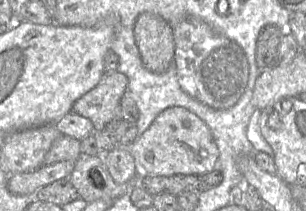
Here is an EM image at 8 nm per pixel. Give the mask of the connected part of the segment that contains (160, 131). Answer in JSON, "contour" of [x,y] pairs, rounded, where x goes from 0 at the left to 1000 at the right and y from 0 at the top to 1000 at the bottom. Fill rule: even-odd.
{"contour":[[[601,507],[529,526],[490,602],[435,678],[395,692],[441,754],[471,829],[663,829],[709,796],[716,711],[676,588]]]}

